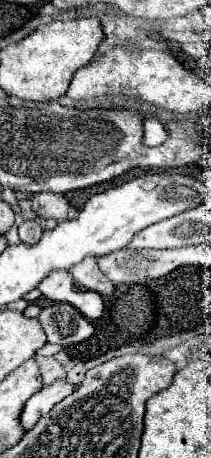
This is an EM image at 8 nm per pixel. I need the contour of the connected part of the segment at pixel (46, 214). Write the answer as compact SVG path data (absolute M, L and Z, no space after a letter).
M40 192L32 196L32 210L36 212L38 218L42 220L50 220L54 218L58 224L66 222L66 218L70 220L70 212L72 206L68 204L68 200L62 194L54 194L54 192Z

